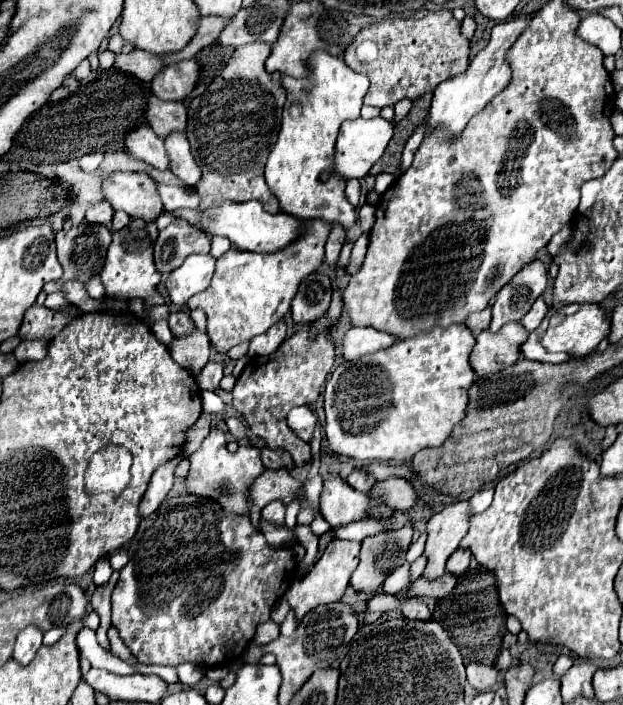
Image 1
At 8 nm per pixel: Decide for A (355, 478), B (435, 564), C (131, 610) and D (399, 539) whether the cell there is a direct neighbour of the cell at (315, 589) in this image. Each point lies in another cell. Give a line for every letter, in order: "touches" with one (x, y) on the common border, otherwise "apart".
A: apart
B: apart
C: touches (289, 587)
D: touches (358, 563)

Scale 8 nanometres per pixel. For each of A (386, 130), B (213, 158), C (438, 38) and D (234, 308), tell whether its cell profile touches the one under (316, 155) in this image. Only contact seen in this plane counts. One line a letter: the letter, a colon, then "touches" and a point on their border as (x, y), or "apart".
A: touches (334, 148)
B: touches (273, 147)
C: touches (361, 74)
D: touches (317, 218)

